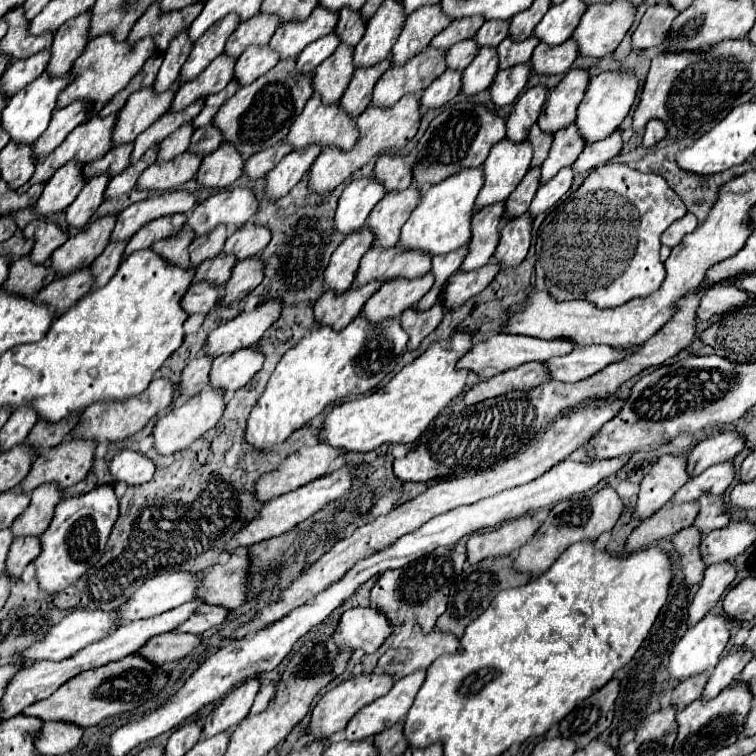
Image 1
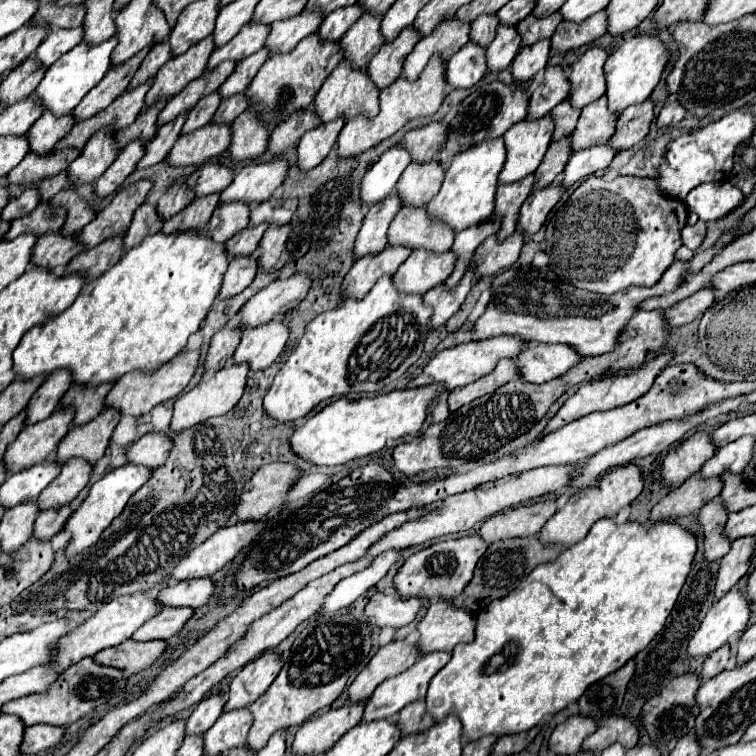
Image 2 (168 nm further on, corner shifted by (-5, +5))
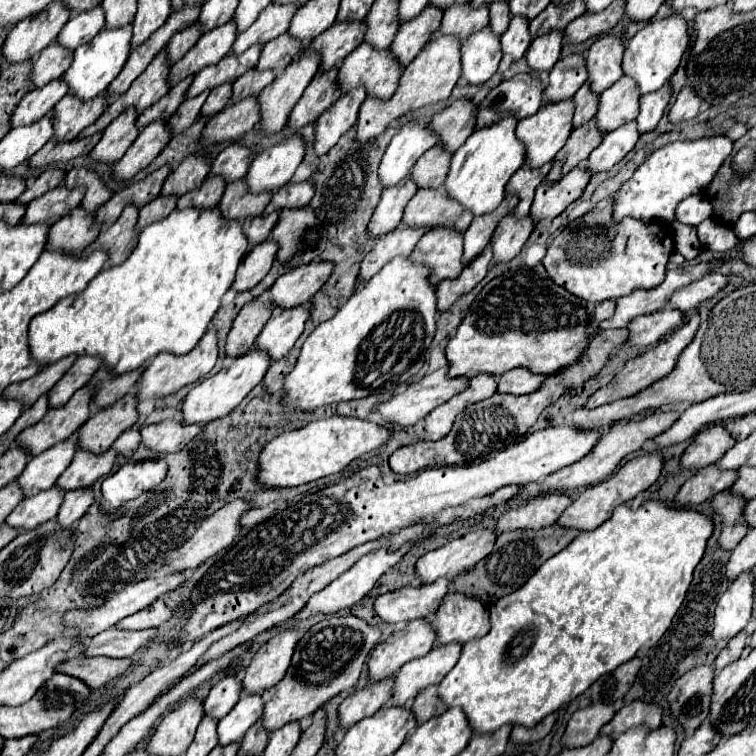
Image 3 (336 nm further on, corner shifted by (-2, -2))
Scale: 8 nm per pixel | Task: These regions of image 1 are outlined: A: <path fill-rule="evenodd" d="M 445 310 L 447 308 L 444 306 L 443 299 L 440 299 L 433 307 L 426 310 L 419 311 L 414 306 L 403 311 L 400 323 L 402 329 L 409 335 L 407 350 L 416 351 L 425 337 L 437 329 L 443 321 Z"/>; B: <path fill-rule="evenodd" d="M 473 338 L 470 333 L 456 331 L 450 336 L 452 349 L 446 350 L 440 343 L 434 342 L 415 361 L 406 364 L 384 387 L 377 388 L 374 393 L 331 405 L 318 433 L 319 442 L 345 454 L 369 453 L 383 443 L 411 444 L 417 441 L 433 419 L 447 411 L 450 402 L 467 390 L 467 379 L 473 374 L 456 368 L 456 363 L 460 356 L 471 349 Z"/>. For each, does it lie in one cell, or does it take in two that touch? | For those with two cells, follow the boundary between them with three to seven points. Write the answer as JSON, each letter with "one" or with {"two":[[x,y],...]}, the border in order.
{"A":"one","B":"one"}

